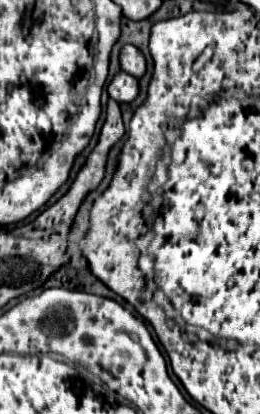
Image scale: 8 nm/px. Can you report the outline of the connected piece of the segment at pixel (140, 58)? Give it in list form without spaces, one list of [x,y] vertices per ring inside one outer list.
[[[124,46],[120,52],[120,64],[122,70],[132,74],[134,78],[142,78],[146,74],[146,58],[136,46]]]

